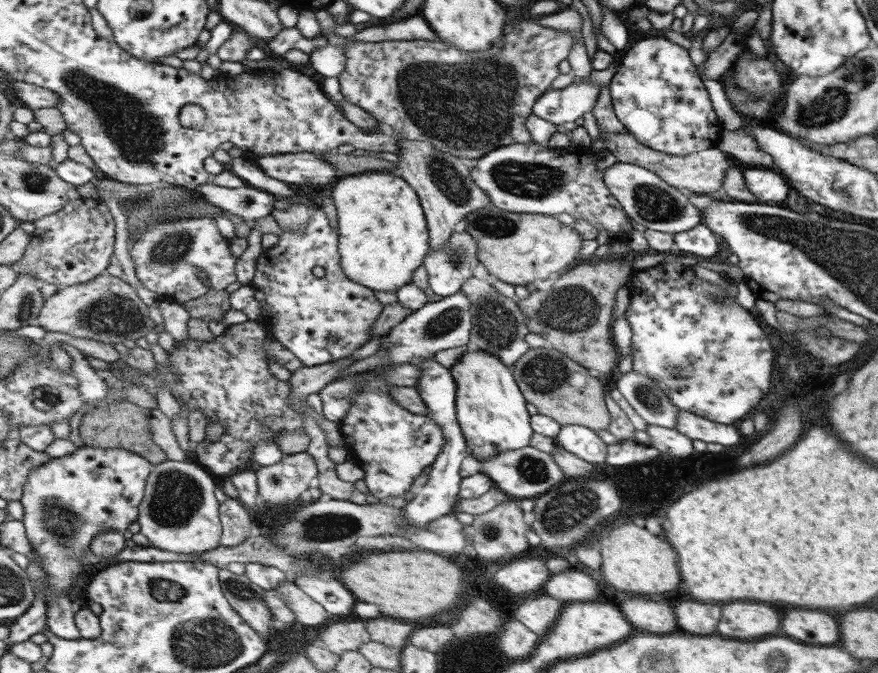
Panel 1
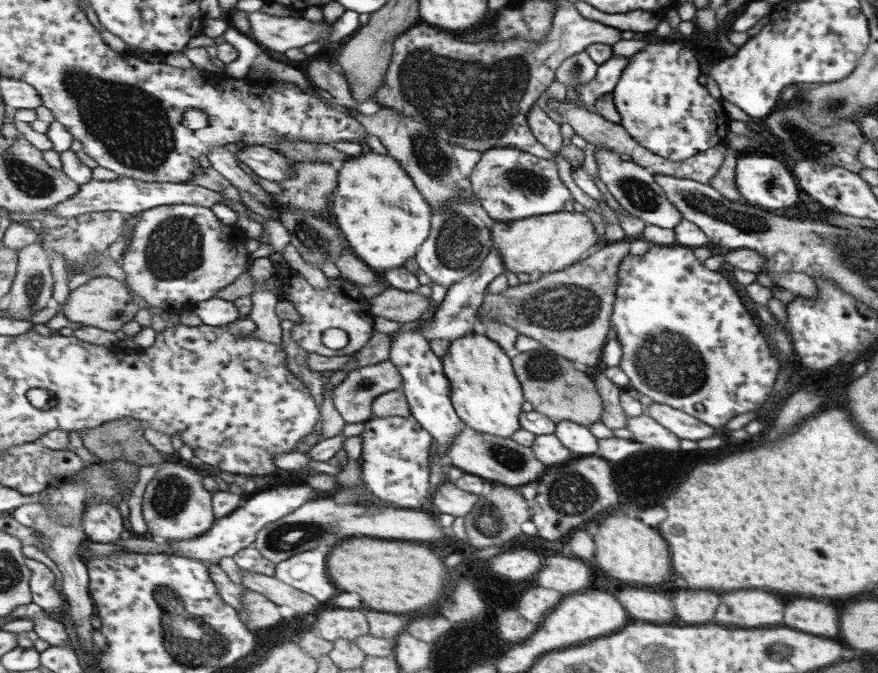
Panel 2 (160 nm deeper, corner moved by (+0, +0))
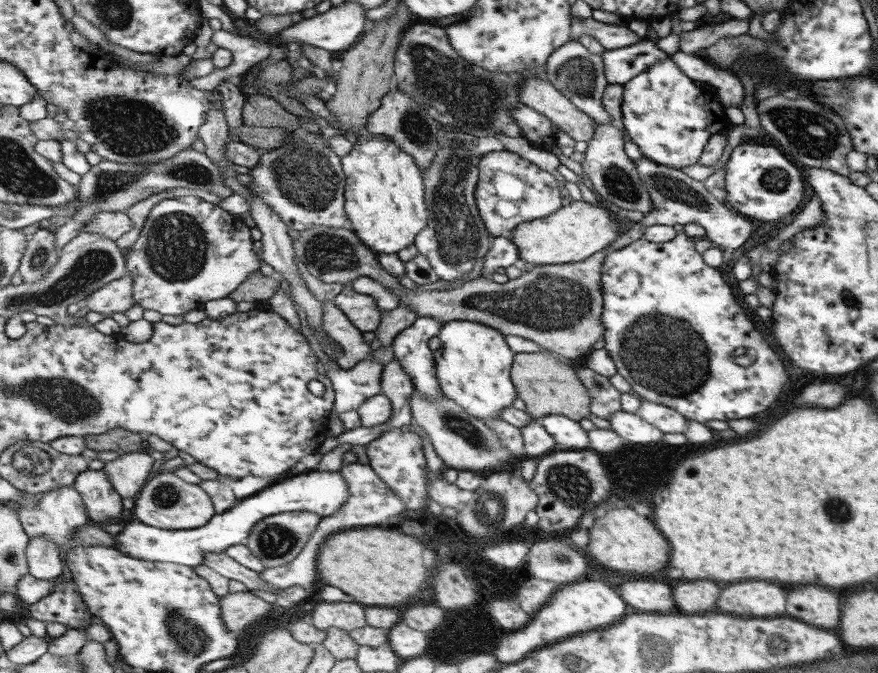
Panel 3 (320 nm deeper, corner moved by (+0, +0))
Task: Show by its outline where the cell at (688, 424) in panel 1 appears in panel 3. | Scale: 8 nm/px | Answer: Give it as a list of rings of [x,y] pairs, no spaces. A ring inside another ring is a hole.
[[[649,400],[641,401],[637,413],[663,433],[682,433],[686,427],[687,418],[683,418],[681,414],[671,408]]]

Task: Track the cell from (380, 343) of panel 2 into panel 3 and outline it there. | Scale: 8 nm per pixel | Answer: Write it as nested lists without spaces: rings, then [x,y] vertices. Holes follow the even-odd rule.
[[[400,306],[393,311],[381,311],[382,320],[373,334],[376,347],[393,344],[395,337],[406,328],[409,328],[420,316],[409,306]]]

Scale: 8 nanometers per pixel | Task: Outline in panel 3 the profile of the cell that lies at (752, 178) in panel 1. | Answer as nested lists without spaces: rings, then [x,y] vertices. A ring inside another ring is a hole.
[[[759,141],[737,144],[724,165],[725,203],[731,209],[760,225],[771,227],[775,220],[791,213],[803,198],[799,170],[771,145]]]

